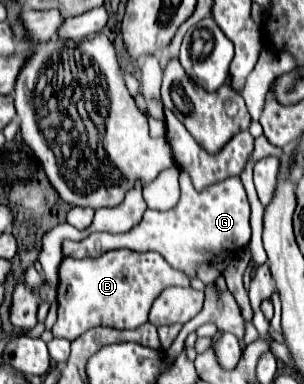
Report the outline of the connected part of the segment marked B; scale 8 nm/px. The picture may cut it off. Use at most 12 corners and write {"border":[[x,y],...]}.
{"border":[[157,252],[63,258],[55,338],[133,330],[189,278]]}

